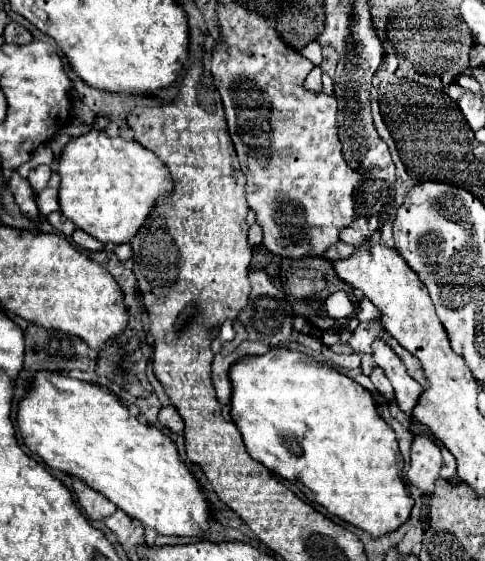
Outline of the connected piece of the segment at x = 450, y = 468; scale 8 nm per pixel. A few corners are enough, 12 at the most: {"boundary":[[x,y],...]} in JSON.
{"boundary":[[443,446],[441,478],[449,480],[457,472],[453,454]]}

